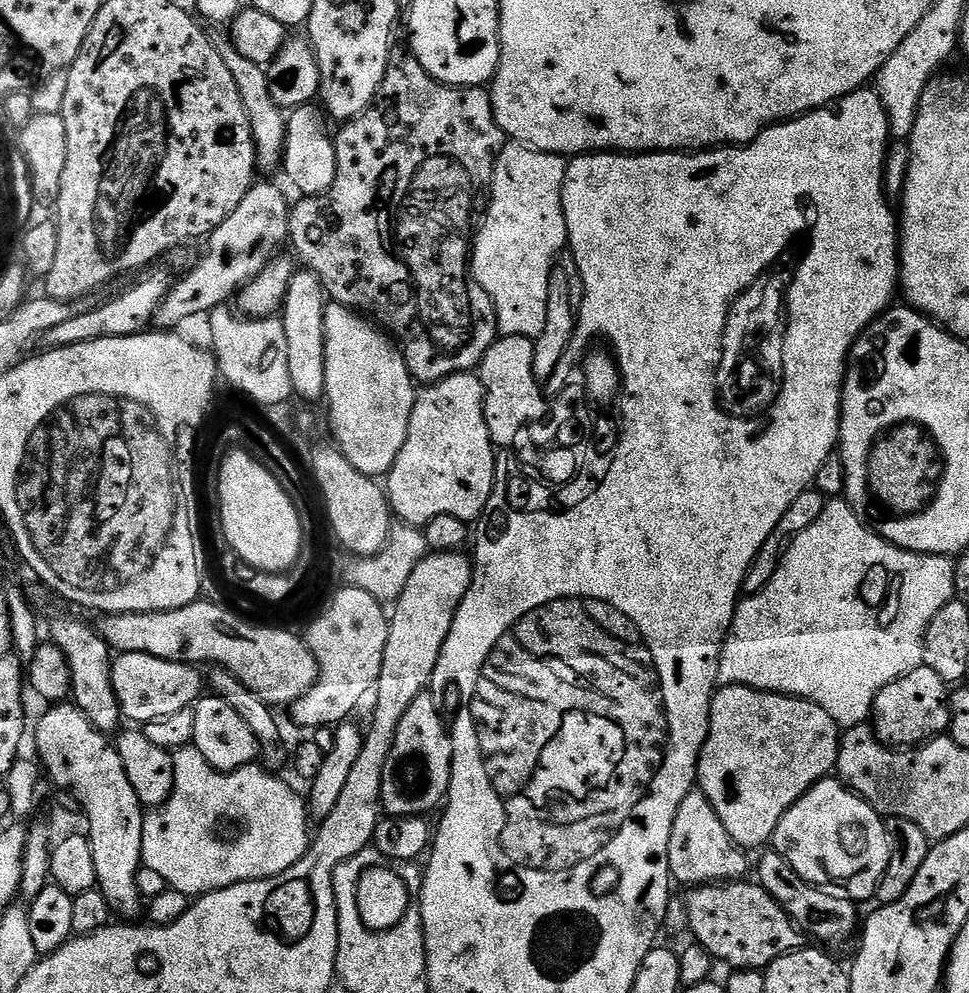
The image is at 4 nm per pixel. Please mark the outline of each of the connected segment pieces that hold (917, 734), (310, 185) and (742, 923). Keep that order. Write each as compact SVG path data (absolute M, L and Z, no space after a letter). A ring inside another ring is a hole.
M922 667L890 682L876 696L871 719L874 721L876 739L897 750L919 746L925 740L944 734L950 728L950 692L934 670Z
M317 103L303 104L287 115L285 123L282 170L301 195L319 196L328 192L337 176L337 162L335 143L331 133L328 134L327 113Z
M721 882L693 887L689 891L692 893L684 900L688 911L688 932L695 943L701 944L712 955L713 961L720 963L721 960L732 970L763 970L778 958L805 947L806 937L765 888L756 882L744 883L748 882Z

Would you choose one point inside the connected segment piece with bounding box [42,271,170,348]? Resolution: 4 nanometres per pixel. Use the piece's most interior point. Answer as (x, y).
(129, 313)

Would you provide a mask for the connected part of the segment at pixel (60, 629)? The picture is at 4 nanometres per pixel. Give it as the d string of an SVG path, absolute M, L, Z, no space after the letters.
M72 616L58 617L49 626L48 632L52 635L49 636L51 643L55 644L68 660L72 679L71 703L79 708L82 715L92 723L97 731L103 734L112 734L112 731L115 733L121 727L119 724L122 724L122 713L112 685L110 649L107 642L104 641L103 635L97 631L95 633L88 625L83 624L80 620L75 620Z

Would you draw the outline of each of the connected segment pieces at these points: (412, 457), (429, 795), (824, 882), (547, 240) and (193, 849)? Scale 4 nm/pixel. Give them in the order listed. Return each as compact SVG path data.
M459 372L427 385L417 395L406 442L386 477L386 495L395 519L408 526L423 526L438 514L450 514L450 518L465 522L479 521L486 502L491 500L493 446L484 413L484 384L479 375Z
M425 694L414 698L410 710L402 714L402 722L398 722L398 734L394 738L394 746L386 758L386 766L382 770L382 786L380 787L380 807L388 818L397 816L427 817L445 803L450 778L452 777L452 737L446 727L446 720L440 717L436 704Z
M825 778L816 783L809 792L778 822L770 841L771 847L798 874L798 878L813 884L820 891L834 898L861 902L872 900L876 888L880 885L882 874L886 874L886 866L890 866L890 850L892 840L888 836L885 817L879 816L861 796L856 796L849 788L845 788L836 778Z
M519 142L505 143L504 149L496 157L496 163L491 165L492 172L492 201L488 204L488 217L484 220L484 225L480 228L480 233L475 233L474 243L470 248L470 276L475 283L486 290L486 294L491 298L492 305L496 308L496 326L500 336L527 336L535 338L542 334L542 329L546 327L546 298L550 290L550 274L557 263L556 255L560 251L565 251L568 242L568 227L566 218L562 210L562 190L564 189L564 175L568 169L565 157L556 156L553 152L539 152L537 148L530 148L527 144Z
M194 747L172 752L174 786L164 807L149 811L142 826L143 867L155 870L167 887L199 898L251 880L269 880L297 864L310 847L310 813L306 800L276 774L260 766L237 772L215 772Z

